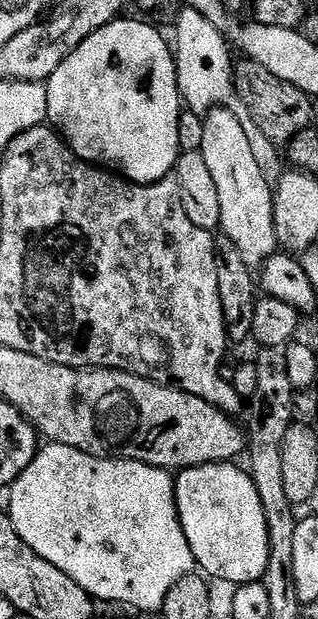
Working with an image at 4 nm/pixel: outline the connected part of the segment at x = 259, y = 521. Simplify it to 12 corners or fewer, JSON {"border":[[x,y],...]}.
{"border":[[181,470],[174,502],[195,566],[261,582],[268,523],[249,472]]}

